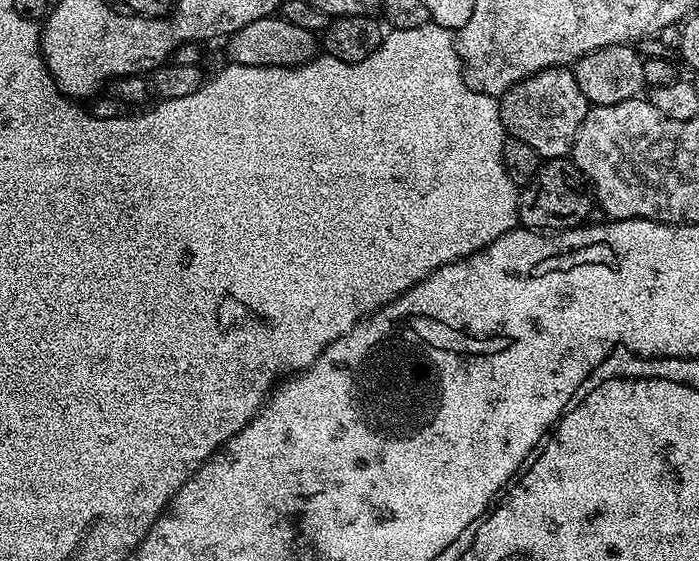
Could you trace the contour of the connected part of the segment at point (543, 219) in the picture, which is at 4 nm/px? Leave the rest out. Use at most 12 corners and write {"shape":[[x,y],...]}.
{"shape":[[571,158],[519,189],[519,223],[575,228],[594,197]]}

